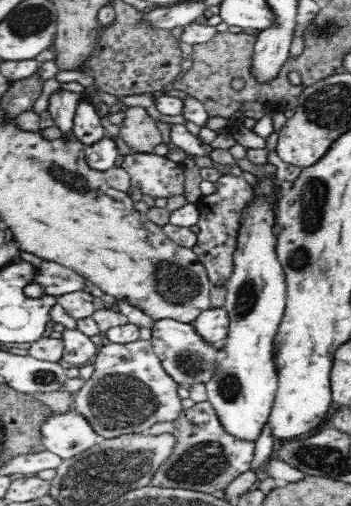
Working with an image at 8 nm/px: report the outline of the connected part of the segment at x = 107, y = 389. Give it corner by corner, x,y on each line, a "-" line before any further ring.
138,340
126,344
104,343
98,347
91,363
94,368
93,374
74,395
73,404
80,414
88,418
88,422
92,424
92,428
98,435
103,438
113,438
129,433
146,433
154,423
175,420
179,416
182,406
176,394
177,383
162,367
151,341

